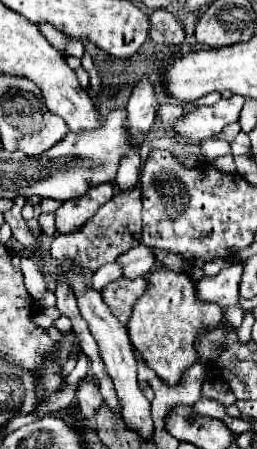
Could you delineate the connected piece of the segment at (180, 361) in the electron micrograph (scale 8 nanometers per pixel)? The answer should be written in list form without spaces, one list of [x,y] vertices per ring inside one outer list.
[[[159,266],[147,276],[147,290],[133,304],[127,332],[133,348],[157,372],[157,376],[165,384],[177,384],[181,372],[197,362],[197,354],[193,348],[195,336],[205,326],[217,326],[221,320],[221,308],[211,302],[201,302],[197,298],[195,282],[187,274]]]

